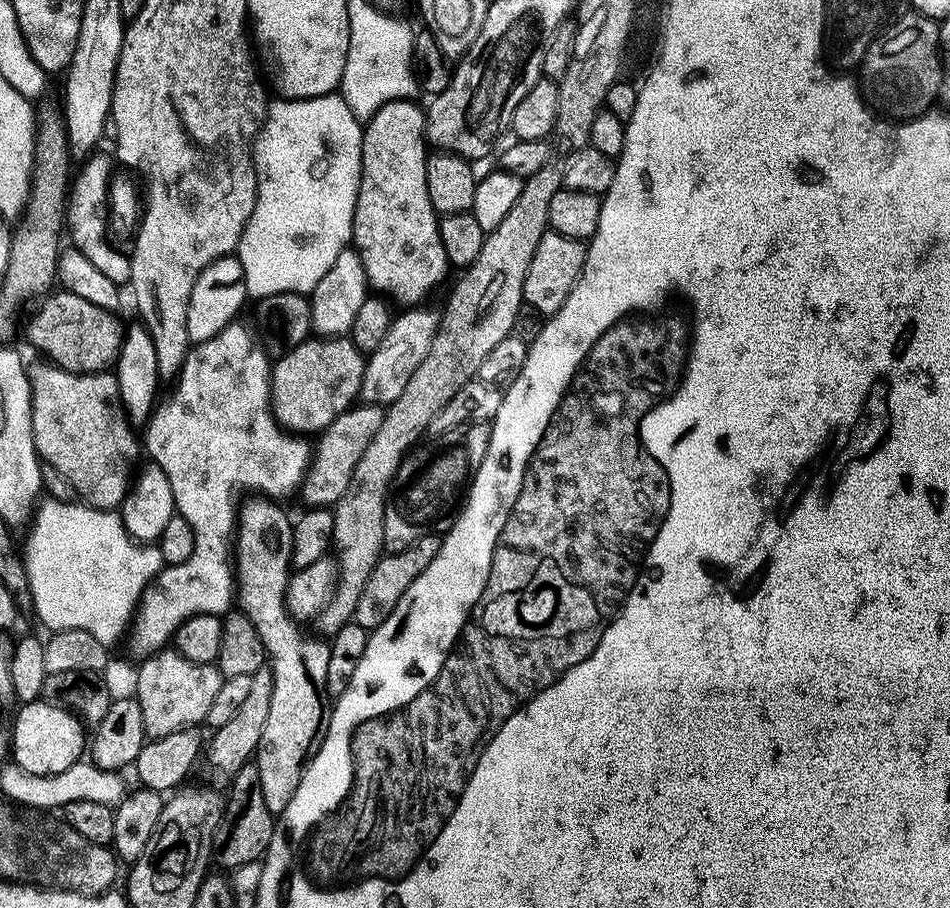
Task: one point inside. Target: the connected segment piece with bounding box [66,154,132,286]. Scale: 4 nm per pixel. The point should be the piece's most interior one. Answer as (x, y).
(87, 211)

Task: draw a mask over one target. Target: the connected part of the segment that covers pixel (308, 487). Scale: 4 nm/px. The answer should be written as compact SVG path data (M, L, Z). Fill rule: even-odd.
M365 403L364 408L356 406L351 411L342 413L328 429L319 437L312 458L312 468L304 480L302 497L309 509L331 509L350 490L350 482L354 478L354 470L358 470L358 462L366 450L370 450L370 442L382 430L385 409L375 404Z

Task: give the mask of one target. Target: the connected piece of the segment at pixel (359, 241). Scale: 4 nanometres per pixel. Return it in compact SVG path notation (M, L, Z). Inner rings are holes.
M392 102L367 121L362 142L362 182L354 214L352 239L355 251L362 258L362 266L366 268L369 289L397 305L404 304L400 306L423 305L424 299L450 273L446 250L440 237L441 217L430 202L430 190L426 186L429 155L428 117L425 109L420 109L416 102Z

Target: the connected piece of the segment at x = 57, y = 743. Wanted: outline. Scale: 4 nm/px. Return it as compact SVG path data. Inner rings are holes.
M37 702L25 704L16 716L16 729L11 729L11 755L14 763L26 774L35 776L57 776L66 774L70 766L83 761L86 756L85 725L79 716L61 708L58 704Z

